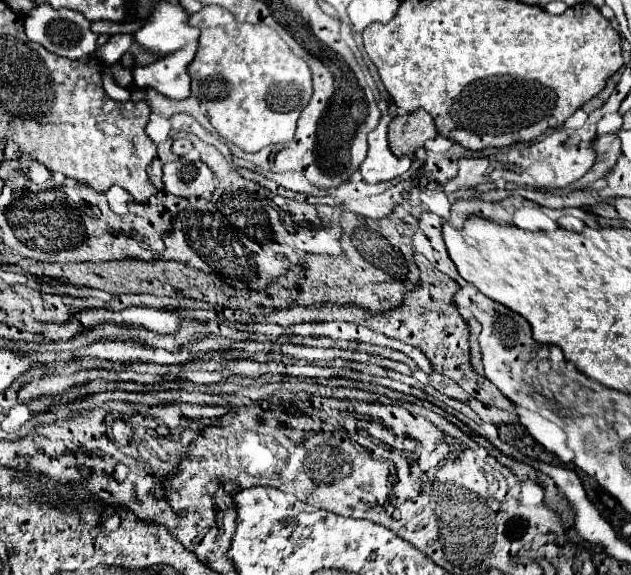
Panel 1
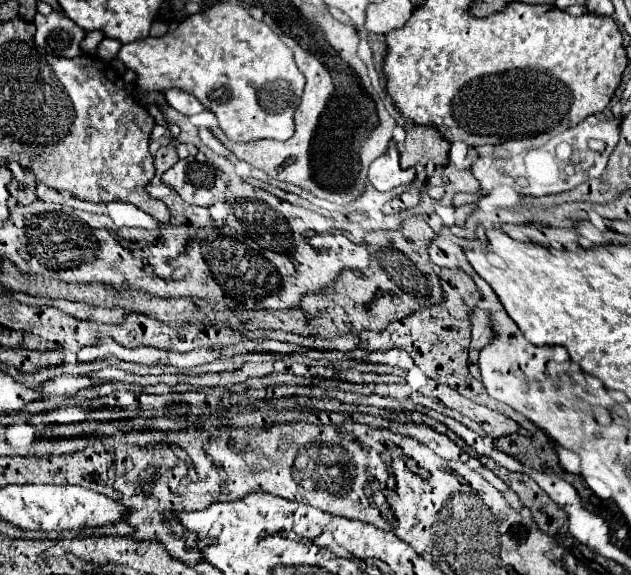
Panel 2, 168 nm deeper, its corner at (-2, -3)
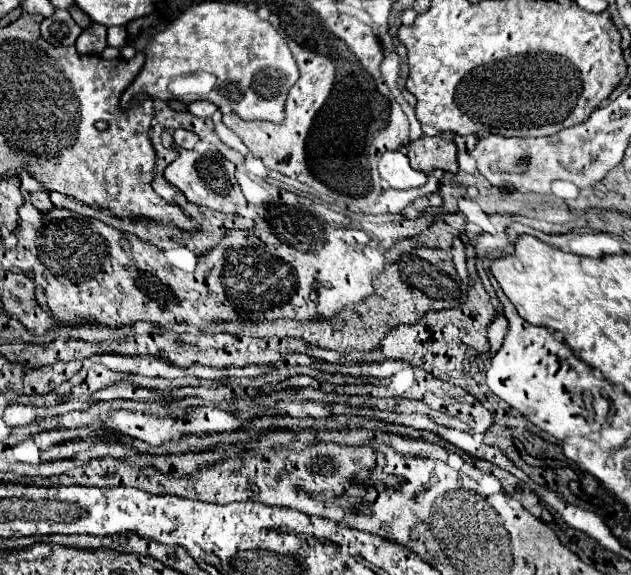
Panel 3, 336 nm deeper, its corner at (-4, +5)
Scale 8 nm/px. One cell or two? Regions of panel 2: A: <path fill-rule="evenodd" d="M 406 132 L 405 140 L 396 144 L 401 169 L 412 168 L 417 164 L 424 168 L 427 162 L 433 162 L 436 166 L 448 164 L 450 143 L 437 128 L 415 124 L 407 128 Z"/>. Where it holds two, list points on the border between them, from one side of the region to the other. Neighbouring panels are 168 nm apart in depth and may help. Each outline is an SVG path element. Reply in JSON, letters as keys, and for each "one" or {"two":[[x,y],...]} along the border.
{"A":"one"}

